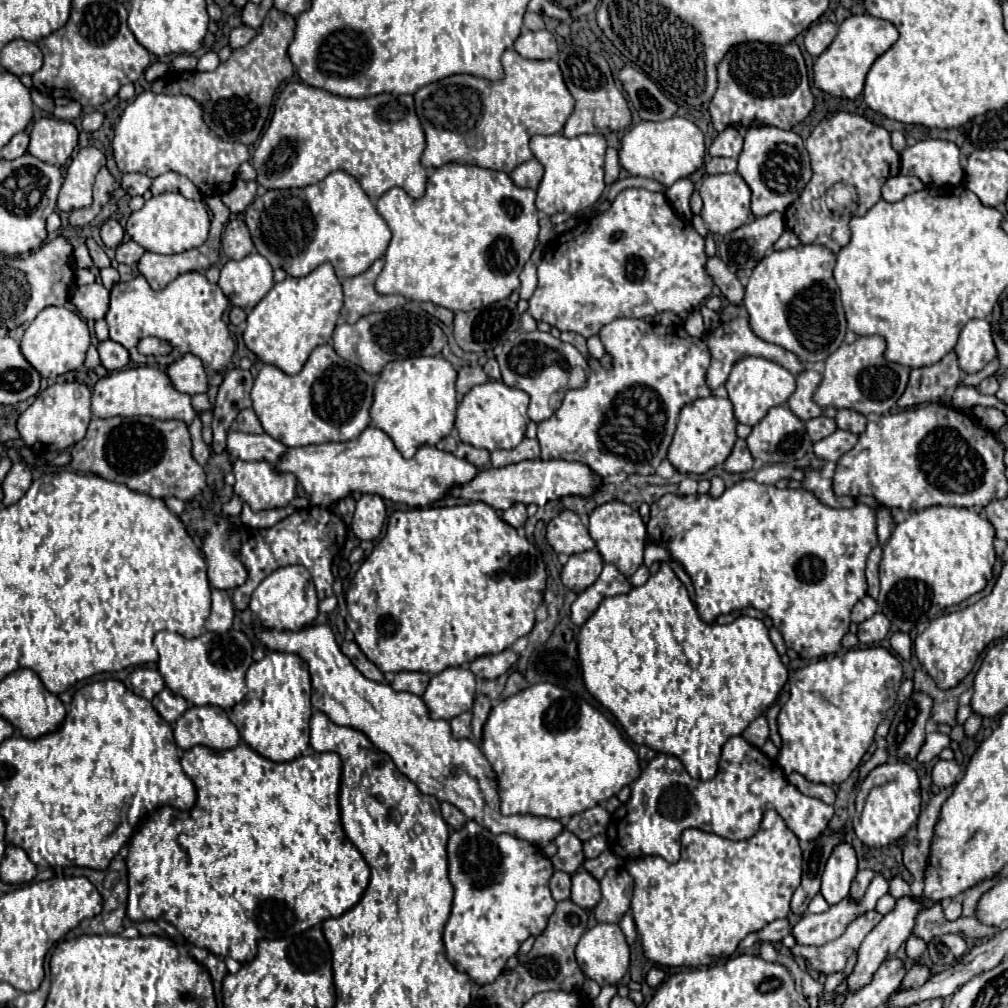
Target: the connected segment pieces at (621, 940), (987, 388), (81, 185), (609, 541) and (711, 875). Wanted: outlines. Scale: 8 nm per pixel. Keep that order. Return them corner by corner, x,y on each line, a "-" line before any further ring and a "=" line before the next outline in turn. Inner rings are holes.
596,924
578,940
576,946
576,962
586,978
594,980
598,986
618,984
630,966
630,946
618,924
=
996,376
984,378
984,380
976,386
976,390
978,390
980,394
996,394
996,392
998,392
998,378
996,378
=
80,148
66,168
66,178
58,194
58,210
72,212
92,204
92,184
98,170
106,166
106,158
96,148
=
618,500
606,502
594,508
594,512
590,514
588,530
592,540
596,542
596,550
600,552
606,564
616,566
624,576
632,576
638,570
638,566
642,564
644,548
646,548
646,526
642,522
642,516
638,514
638,508
=
768,810
760,822
760,830
748,840
728,840
718,834
688,828
682,832
682,856
676,864
660,856
646,856
626,862
626,870
634,878
632,916
644,956
662,966
698,968
732,956
740,940
750,932
758,932
764,924
788,916
792,892
800,886
802,850
796,834
784,824
776,810

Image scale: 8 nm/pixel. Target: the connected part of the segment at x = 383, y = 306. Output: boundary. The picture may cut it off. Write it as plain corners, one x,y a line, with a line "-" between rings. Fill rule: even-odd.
380,258
366,272
346,278
342,282
342,290
344,290
342,318
348,324
354,324
360,316
366,316
368,312
388,312
406,304
406,298
402,296
382,296
376,292
374,282
382,266
384,260

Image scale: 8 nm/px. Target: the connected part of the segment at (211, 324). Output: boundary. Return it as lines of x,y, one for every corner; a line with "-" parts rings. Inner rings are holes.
188,272
172,280
164,290
154,292
144,276
136,276
130,282
118,282
110,290
110,310
106,312
106,322
110,328
110,338
122,344
130,352
130,360
136,364
164,368
184,354
194,354
202,360
206,372
224,370
232,358
236,344
230,338
228,326
222,320
228,308
228,298
218,288
210,284
202,272
-
154,336
170,344
170,354
166,356
142,356
136,350
140,338

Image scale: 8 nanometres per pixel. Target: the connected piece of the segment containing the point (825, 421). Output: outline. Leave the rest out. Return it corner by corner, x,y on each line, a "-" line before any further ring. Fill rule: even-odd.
818,416
818,418
812,418
806,422
806,432
814,442
830,436
834,430
836,430
836,422
826,416

